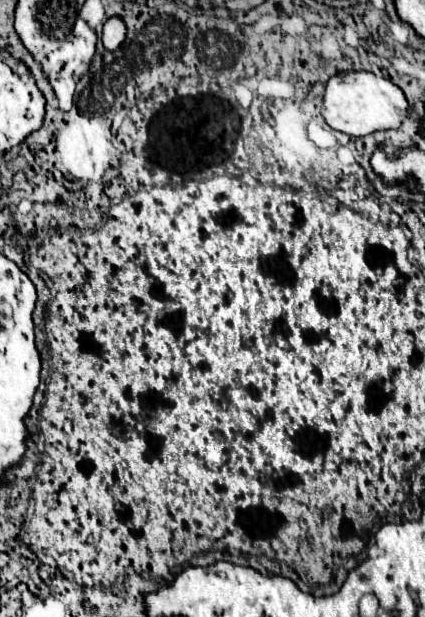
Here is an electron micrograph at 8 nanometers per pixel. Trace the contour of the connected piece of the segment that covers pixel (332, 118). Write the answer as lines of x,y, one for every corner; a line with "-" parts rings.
349,71
337,73
329,79
323,107
323,117
331,129
337,129
351,137
365,137
375,131
399,129
401,121
407,117
409,103
403,91
389,79
377,77
369,71

